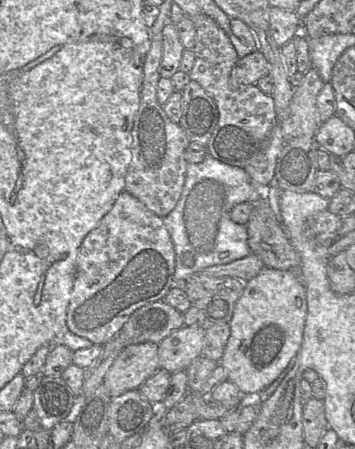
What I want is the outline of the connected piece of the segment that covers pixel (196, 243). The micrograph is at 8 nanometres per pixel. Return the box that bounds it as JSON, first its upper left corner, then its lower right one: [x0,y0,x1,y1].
[163,155,281,281]

